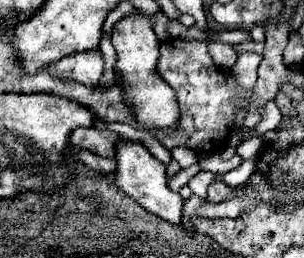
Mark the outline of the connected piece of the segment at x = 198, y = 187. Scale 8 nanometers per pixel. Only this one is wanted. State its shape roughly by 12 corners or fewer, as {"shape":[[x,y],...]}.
{"shape":[[200,171],[188,181],[192,193],[206,199],[208,185],[216,179],[210,171]]}

